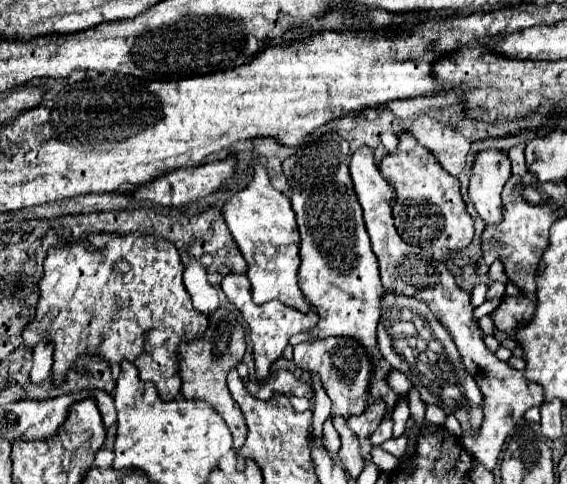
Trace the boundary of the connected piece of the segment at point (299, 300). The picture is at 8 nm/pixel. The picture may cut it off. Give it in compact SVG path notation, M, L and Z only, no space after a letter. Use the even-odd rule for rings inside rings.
M257 157L253 163L253 179L251 183L237 191L231 199L227 199L221 207L221 215L225 225L229 227L237 247L241 249L247 261L247 277L251 283L251 295L257 305L267 301L281 301L297 311L309 311L309 301L303 291L297 287L297 271L299 271L299 231L295 213L291 209L289 199L271 187L265 157Z

